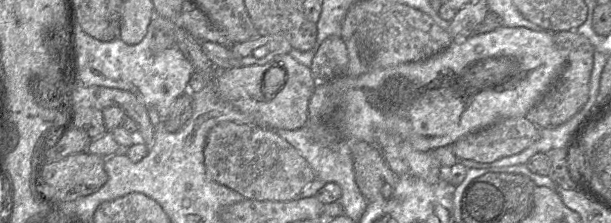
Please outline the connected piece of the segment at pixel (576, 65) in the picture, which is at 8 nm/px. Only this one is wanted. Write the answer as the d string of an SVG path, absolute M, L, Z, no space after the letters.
M576 30L554 32L553 36L555 44L567 51L567 61L562 74L525 115L539 129L554 128L571 119L586 104L589 95L589 81L595 52L594 46Z

